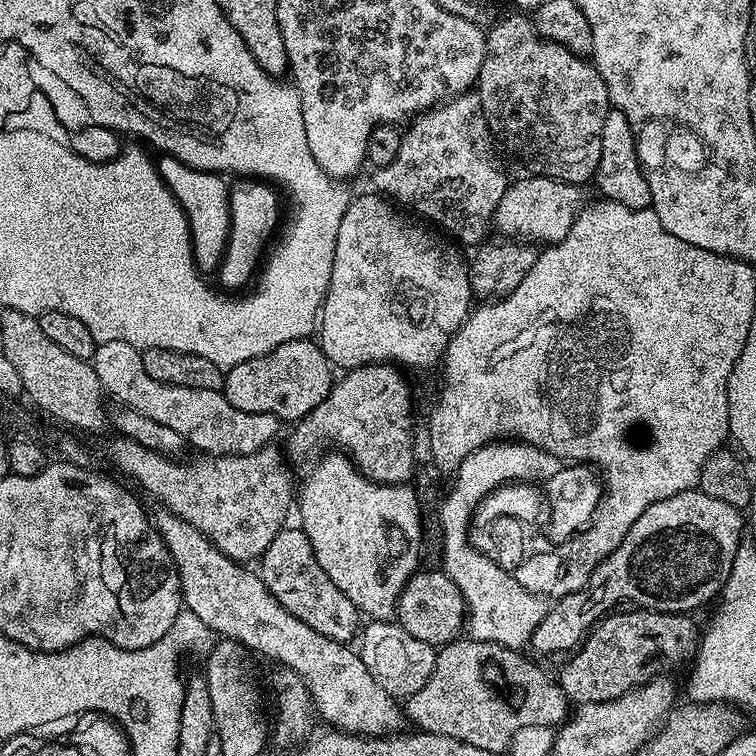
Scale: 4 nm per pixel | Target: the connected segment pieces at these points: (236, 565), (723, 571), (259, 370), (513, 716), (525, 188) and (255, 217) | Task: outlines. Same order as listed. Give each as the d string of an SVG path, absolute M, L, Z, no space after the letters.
M160 510L154 516L154 527L159 532L166 550L172 556L172 566L176 569L176 577L180 580L180 594L182 604L187 611L198 614L202 622L208 628L209 633L225 640L235 640L236 643L247 648L249 653L261 652L272 660L281 660L283 667L289 672L295 672L301 682L308 688L312 695L312 703L315 711L333 729L342 732L353 732L355 736L387 736L401 731L400 723L405 723L406 716L395 699L389 696L382 686L366 670L366 662L362 662L359 651L355 647L339 640L331 640L318 630L310 630L306 622L300 618L294 618L290 610L286 610L268 592L268 588L262 582L262 578L251 567L243 563L231 560L222 550L218 550L208 539L194 526L176 516L173 512Z
M699 490L679 492L662 502L654 502L654 506L650 506L646 514L634 522L634 526L630 526L626 538L622 538L622 546L618 546L618 550L614 550L614 554L610 554L590 574L586 587L559 597L553 603L556 605L539 617L537 629L531 638L531 650L541 652L544 656L551 652L571 653L581 643L582 633L591 629L609 609L616 606L611 604L619 600L629 600L632 603L629 605L640 610L685 614L695 613L695 608L703 604L711 605L723 593L735 552L745 535L744 515L741 509L718 502L718 498L710 498L710 494Z
M305 338L286 342L270 354L262 354L258 358L250 358L246 362L238 362L238 366L227 369L224 377L223 394L234 406L234 410L248 411L250 414L262 414L265 410L275 412L281 422L295 422L302 419L306 414L314 410L328 397L334 383L334 366L326 358L326 354L321 350L319 343L315 339Z
M457 638L443 645L436 653L434 670L430 678L426 678L426 686L422 686L418 694L407 697L407 719L413 720L419 731L458 738L458 742L478 746L478 750L490 750L493 754L503 753L514 730L522 730L522 726L552 728L563 724L570 715L568 695L560 689L553 677L551 680L538 665L520 655L524 654L515 648L473 638Z
M528 174L525 177L525 180L513 179L506 194L502 194L502 202L498 202L494 217L495 231L497 228L500 231L497 233L508 238L519 238L525 242L539 242L544 246L556 244L562 238L566 238L581 208L585 207L585 189L579 184L553 180L551 176Z
M240 182L237 188L231 189L232 229L228 235L228 249L224 252L224 258L220 261L218 269L218 277L220 276L221 282L225 284L223 285L225 289L243 289L240 287L257 275L262 257L269 247L268 239L271 238L272 231L280 220L280 200L276 197L275 191L277 192L277 189L268 182Z

